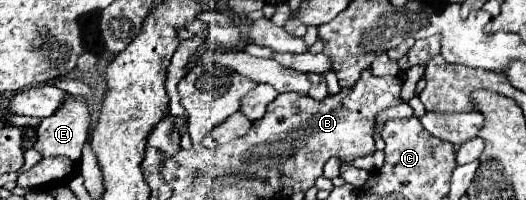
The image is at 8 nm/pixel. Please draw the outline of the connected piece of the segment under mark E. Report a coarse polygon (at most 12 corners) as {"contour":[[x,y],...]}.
{"contour":[[67,95],[41,119],[35,149],[77,161],[89,137],[87,97]]}

